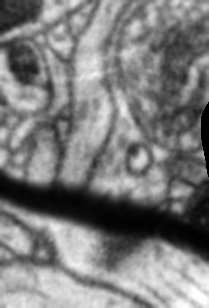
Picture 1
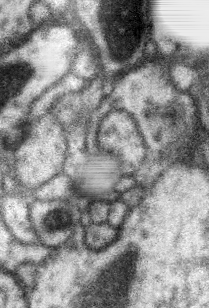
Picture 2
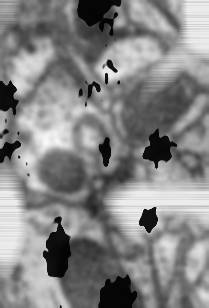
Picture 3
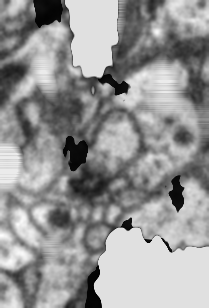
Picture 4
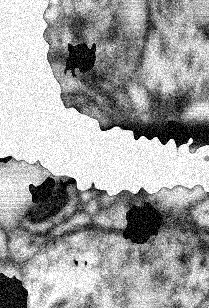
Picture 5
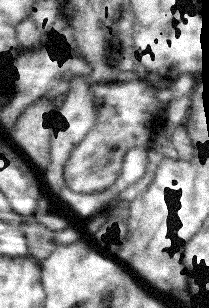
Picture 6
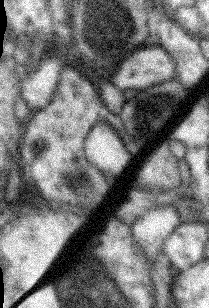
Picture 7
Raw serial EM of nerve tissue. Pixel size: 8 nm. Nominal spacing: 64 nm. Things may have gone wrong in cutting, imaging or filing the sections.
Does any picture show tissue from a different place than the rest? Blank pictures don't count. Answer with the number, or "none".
1

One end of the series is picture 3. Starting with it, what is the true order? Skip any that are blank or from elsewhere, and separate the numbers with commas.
3, 7, 4, 2, 6, 5

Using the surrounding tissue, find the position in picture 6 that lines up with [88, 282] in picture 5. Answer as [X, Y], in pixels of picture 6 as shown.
[100, 289]

